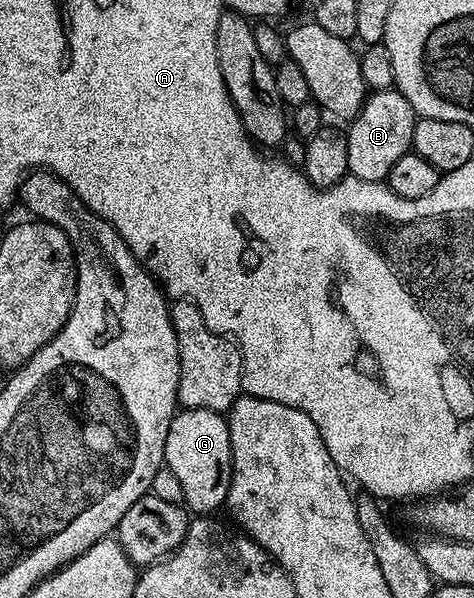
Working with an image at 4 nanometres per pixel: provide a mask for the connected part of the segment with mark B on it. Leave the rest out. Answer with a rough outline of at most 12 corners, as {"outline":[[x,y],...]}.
{"outline":[[372,90],[347,127],[348,174],[384,182],[418,115]]}

